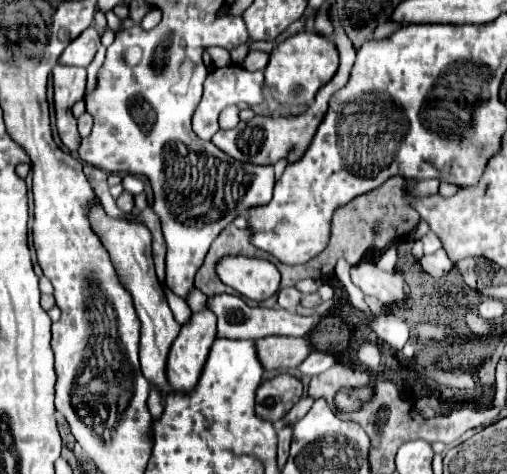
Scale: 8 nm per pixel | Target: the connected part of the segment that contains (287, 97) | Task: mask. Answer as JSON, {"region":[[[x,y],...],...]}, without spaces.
{"region":[[[300,31],[278,43],[264,69],[266,85],[272,85],[272,95],[282,105],[310,105],[322,85],[326,85],[338,69],[338,51],[332,39],[310,31]]]}

